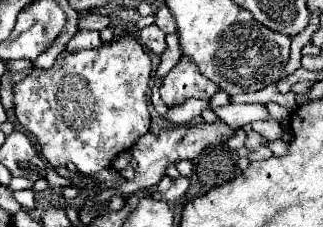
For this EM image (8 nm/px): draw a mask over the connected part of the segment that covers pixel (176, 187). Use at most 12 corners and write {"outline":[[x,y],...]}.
{"outline":[[178,177],[162,197],[178,201],[188,191],[190,179]]}

